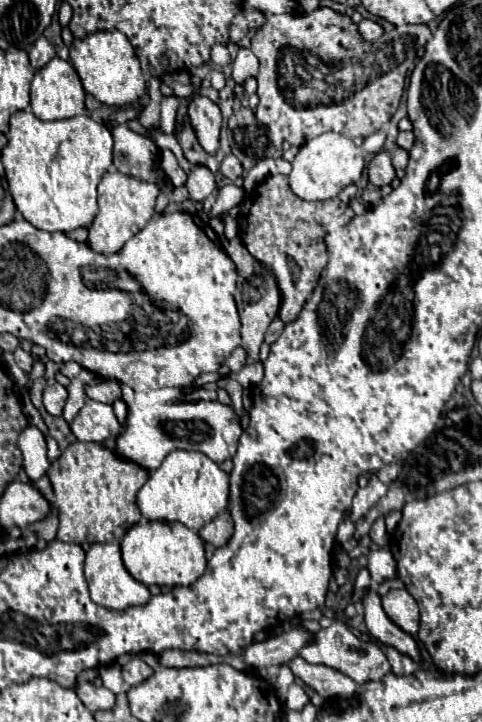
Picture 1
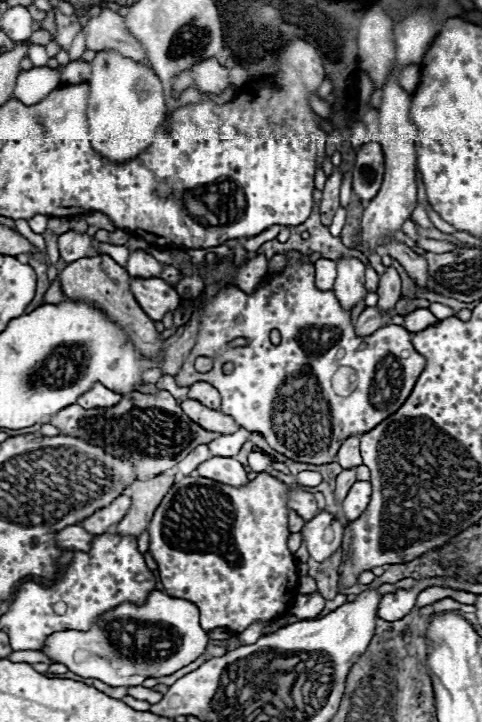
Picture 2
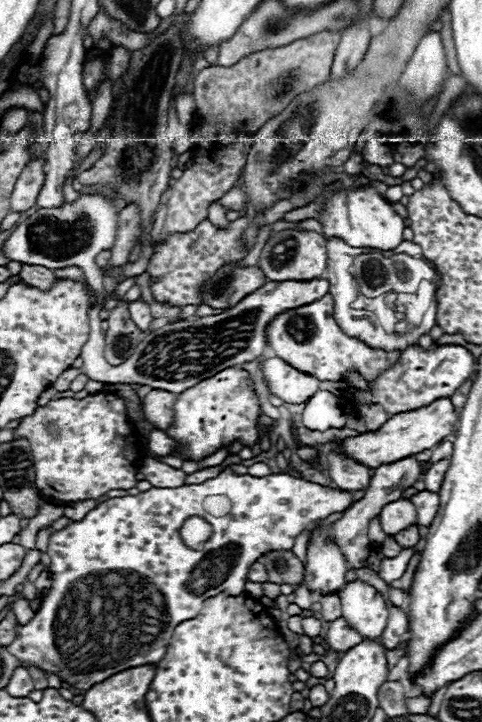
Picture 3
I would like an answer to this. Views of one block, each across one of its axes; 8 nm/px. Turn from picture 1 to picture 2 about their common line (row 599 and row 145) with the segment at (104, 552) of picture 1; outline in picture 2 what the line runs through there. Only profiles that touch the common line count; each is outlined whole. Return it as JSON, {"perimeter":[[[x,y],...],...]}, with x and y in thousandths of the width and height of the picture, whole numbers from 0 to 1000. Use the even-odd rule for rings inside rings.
{"perimeter":[[[203,72],[191,89],[183,175],[191,205],[232,227],[278,222],[299,211],[344,163],[344,133],[320,97],[241,72]]]}

